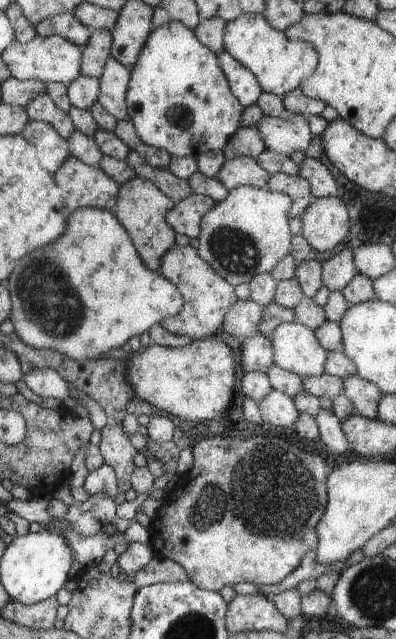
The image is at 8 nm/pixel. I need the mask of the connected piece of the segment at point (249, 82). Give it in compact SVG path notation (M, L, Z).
M224 50L217 54L217 59L230 85L232 94L240 101L245 108L257 102L261 89L260 80L256 75Z

